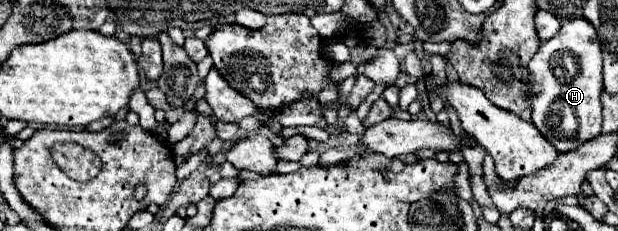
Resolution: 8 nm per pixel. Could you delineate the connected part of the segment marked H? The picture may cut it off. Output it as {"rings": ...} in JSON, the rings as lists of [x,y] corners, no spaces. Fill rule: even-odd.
{"rings":[[[574,18],[562,24],[552,40],[540,44],[530,62],[532,78],[532,124],[556,146],[570,150],[588,138],[600,134],[602,128],[602,50],[594,26],[586,18]]]}

